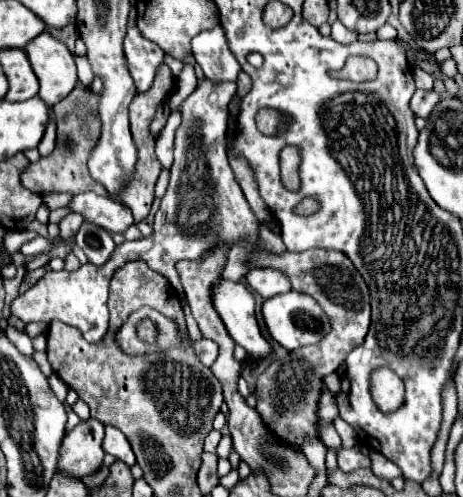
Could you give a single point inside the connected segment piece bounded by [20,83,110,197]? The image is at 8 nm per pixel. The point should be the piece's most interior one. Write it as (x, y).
(65, 170)

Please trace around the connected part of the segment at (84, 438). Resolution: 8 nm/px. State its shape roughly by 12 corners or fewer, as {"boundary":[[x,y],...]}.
{"boundary":[[80,421],[58,451],[58,473],[82,479],[104,463],[104,425]]}

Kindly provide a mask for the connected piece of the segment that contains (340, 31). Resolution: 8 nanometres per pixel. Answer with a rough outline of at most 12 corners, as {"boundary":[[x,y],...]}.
{"boundary":[[340,21],[332,25],[332,37],[338,43],[356,41],[356,33]]}

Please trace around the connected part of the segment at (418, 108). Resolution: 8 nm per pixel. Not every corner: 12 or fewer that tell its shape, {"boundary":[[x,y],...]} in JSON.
{"boundary":[[416,91],[410,109],[428,119],[438,103],[436,91]]}

